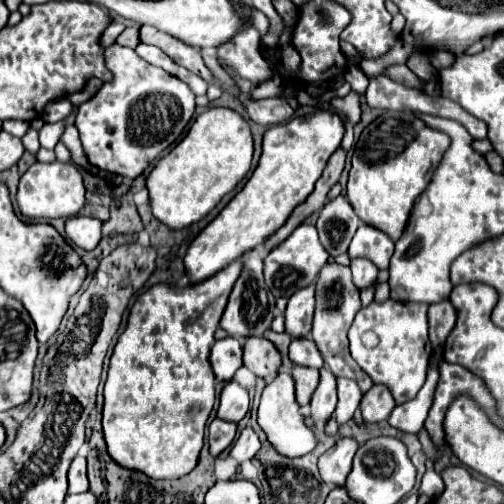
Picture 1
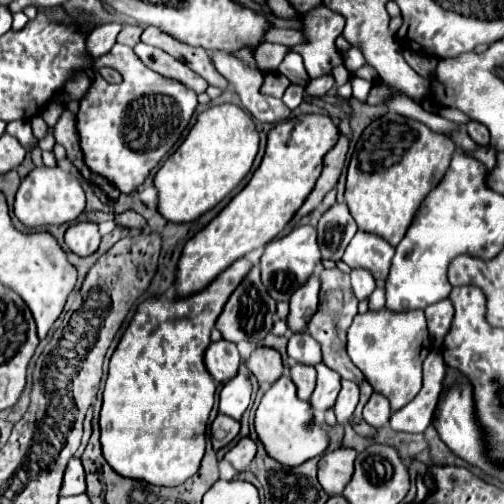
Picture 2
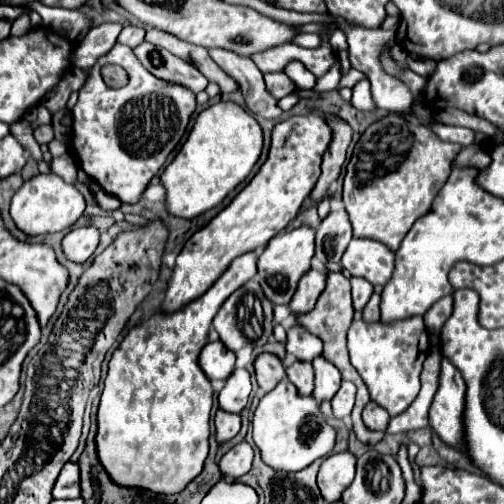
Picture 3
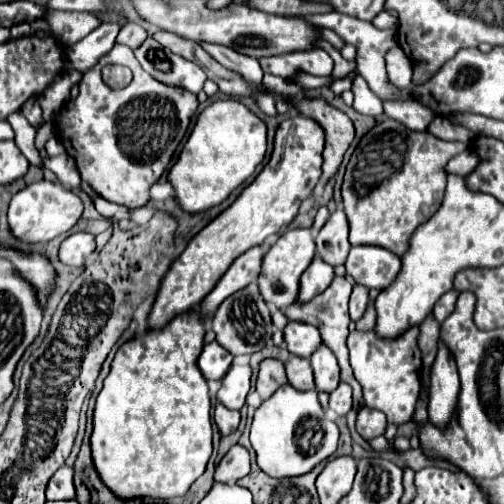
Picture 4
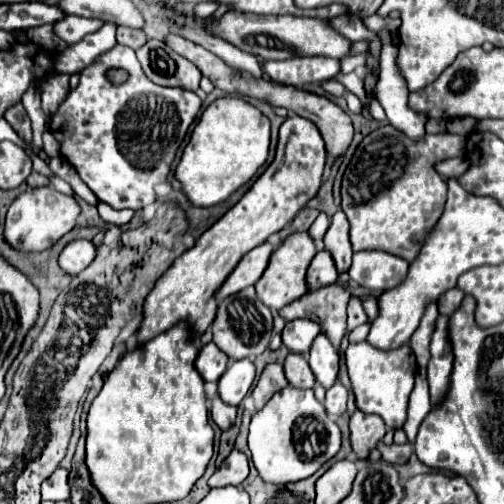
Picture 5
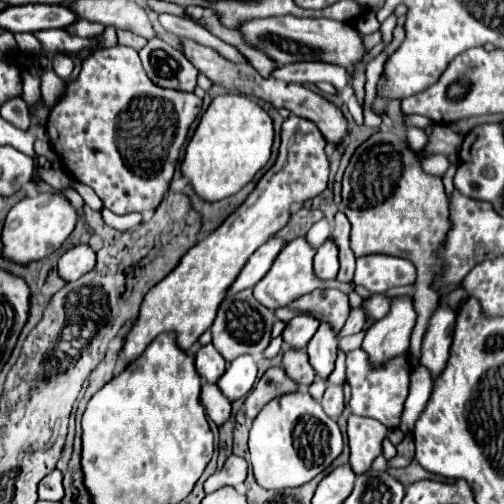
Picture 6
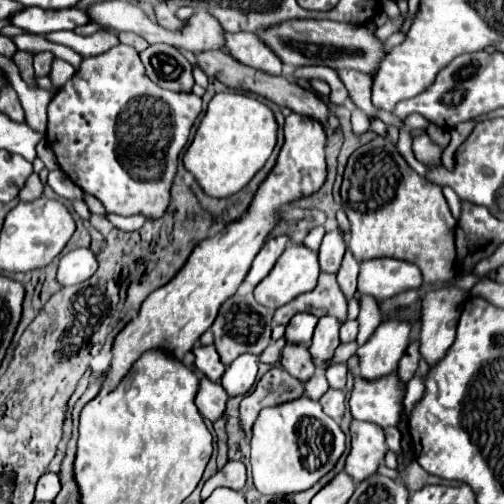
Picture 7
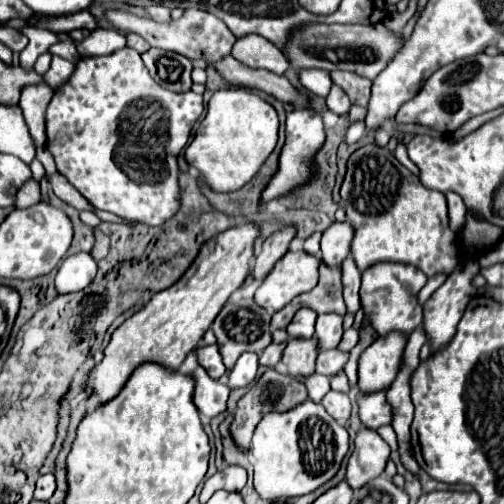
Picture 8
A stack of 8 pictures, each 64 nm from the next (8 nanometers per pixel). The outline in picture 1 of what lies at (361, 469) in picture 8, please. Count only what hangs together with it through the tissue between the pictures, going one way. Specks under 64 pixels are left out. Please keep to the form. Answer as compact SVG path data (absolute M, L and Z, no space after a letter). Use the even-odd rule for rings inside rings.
M374 386L368 394L364 394L360 402L360 410L366 422L384 422L394 410L394 406L396 404L388 388L380 388L380 386Z

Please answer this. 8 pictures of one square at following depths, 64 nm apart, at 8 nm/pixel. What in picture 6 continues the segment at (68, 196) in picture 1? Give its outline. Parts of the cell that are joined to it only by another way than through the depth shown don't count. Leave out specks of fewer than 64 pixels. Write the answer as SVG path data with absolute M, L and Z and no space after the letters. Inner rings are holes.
M38 194L32 198L26 196L16 206L12 206L12 210L6 216L2 230L2 254L6 256L6 260L20 266L44 260L52 252L56 252L72 234L76 218L78 214L74 206L62 194Z

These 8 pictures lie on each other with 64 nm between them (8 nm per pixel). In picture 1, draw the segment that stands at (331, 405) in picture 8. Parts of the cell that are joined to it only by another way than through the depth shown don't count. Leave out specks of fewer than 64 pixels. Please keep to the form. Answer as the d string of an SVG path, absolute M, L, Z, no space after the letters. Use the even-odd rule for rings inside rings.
M338 378L338 406L334 410L334 418L338 424L344 424L352 418L358 404L362 400L362 392L354 380Z

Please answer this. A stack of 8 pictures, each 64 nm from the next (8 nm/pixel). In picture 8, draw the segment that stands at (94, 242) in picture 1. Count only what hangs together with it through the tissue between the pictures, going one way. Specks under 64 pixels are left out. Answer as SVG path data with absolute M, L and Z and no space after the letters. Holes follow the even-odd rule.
M80 252L62 260L56 274L58 294L72 294L88 288L96 276L96 262L90 254Z

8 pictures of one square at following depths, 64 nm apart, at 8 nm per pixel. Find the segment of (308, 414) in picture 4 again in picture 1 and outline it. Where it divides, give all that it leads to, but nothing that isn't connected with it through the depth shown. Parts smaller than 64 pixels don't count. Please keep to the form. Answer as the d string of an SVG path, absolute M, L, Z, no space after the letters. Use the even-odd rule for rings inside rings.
M278 372L278 376L272 380L272 384L268 384L264 388L262 398L260 398L260 406L258 406L258 424L264 430L272 448L282 456L302 458L318 446L318 440L316 440L312 428L306 426L304 414L300 412L300 406L294 398L294 380L286 372Z

